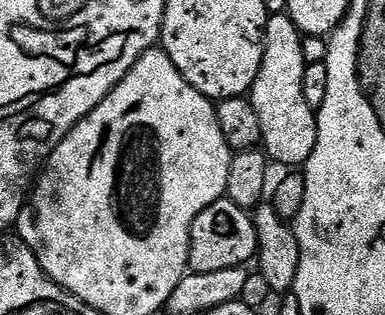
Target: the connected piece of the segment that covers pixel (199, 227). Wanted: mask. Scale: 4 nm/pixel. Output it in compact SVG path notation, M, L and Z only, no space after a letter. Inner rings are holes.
M229 198L220 199L216 204L204 208L200 216L190 229L190 265L189 269L195 274L200 272L224 272L224 268L245 267L246 262L253 263L258 253L258 230L254 227L253 217L247 211L240 209L236 204L232 204Z

